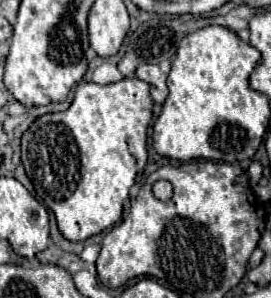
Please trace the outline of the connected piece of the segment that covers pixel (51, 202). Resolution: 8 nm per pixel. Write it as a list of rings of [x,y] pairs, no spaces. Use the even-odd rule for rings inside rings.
[[[125,77],[117,83],[111,83],[111,85],[97,85],[97,83],[87,83],[87,81],[81,81],[77,85],[77,91],[75,91],[75,97],[73,97],[73,103],[69,105],[67,111],[63,113],[47,113],[43,117],[39,117],[21,137],[21,159],[23,159],[23,165],[25,165],[25,171],[27,171],[27,177],[31,179],[33,187],[35,187],[35,193],[37,197],[55,213],[55,219],[57,219],[57,225],[59,225],[59,231],[63,233],[65,239],[69,241],[85,241],[89,239],[91,235],[99,235],[101,231],[105,231],[107,227],[113,227],[119,219],[121,219],[121,213],[123,213],[123,205],[125,201],[129,199],[129,189],[131,185],[135,183],[139,171],[145,169],[147,165],[147,130],[153,122],[153,99],[149,95],[149,85],[137,77]],[[73,169],[79,171],[81,179],[73,179]]]

